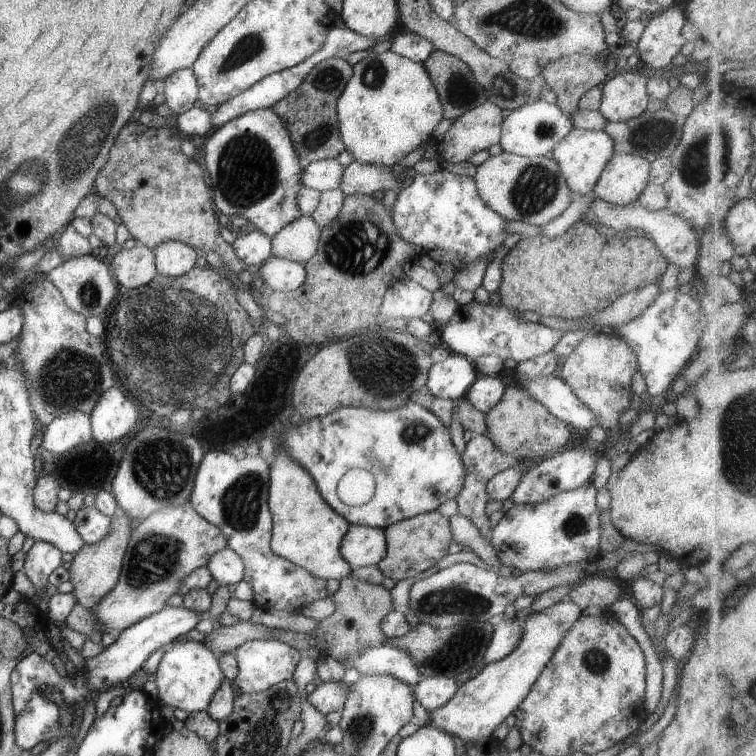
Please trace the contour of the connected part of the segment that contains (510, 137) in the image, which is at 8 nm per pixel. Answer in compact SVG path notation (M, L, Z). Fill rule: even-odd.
M535 99L514 109L502 120L500 130L498 144L502 151L521 157L543 157L572 130L572 125L569 116L561 112L555 103Z

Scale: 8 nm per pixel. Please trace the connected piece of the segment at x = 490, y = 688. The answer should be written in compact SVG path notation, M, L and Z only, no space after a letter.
M569 598L544 610L533 611L522 622L520 640L514 650L503 659L485 666L473 679L459 686L447 703L429 713L429 726L457 737L459 744L487 738L530 692L530 687L537 681L558 643L580 616L581 610Z

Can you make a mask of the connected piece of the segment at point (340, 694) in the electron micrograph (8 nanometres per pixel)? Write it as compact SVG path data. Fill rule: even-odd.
M342 679L342 684L333 681L321 682L319 686L306 695L306 702L318 714L325 717L332 711L339 712L344 706L348 686Z

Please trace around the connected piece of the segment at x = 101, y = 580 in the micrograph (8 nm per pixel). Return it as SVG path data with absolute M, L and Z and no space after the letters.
M117 512L111 517L109 535L102 542L86 545L73 555L71 568L69 568L70 582L73 585L72 596L76 604L85 611L93 611L94 607L111 591L118 582L118 575L122 568L122 559L126 552L128 537L133 526L132 520L123 512Z

